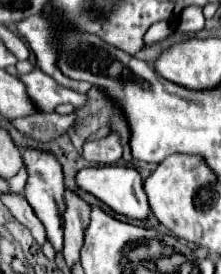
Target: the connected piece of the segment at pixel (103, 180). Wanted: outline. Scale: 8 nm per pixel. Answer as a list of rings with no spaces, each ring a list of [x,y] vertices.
[[[103,165],[103,167],[87,167],[77,173],[77,185],[89,193],[93,193],[97,199],[107,203],[115,213],[131,217],[131,219],[147,219],[149,215],[149,203],[147,193],[143,189],[143,179],[137,169],[123,167],[123,165]]]

